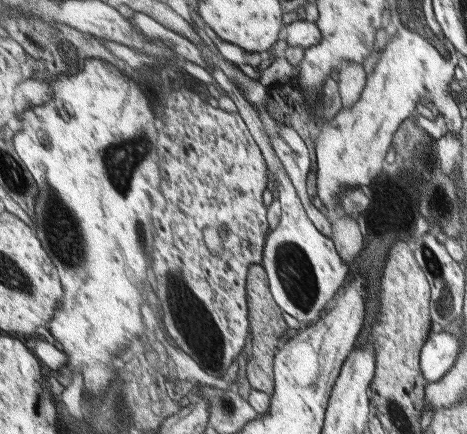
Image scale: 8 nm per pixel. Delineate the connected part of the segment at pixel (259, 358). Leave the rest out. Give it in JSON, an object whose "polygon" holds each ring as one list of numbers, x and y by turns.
{"polygon":[[262,265,249,272,248,301,254,324,254,351,246,370,248,380,252,387,272,395,276,392,276,347,280,347,280,343,284,343,284,335,288,335,288,319,284,319,284,310,272,295,269,277]]}

